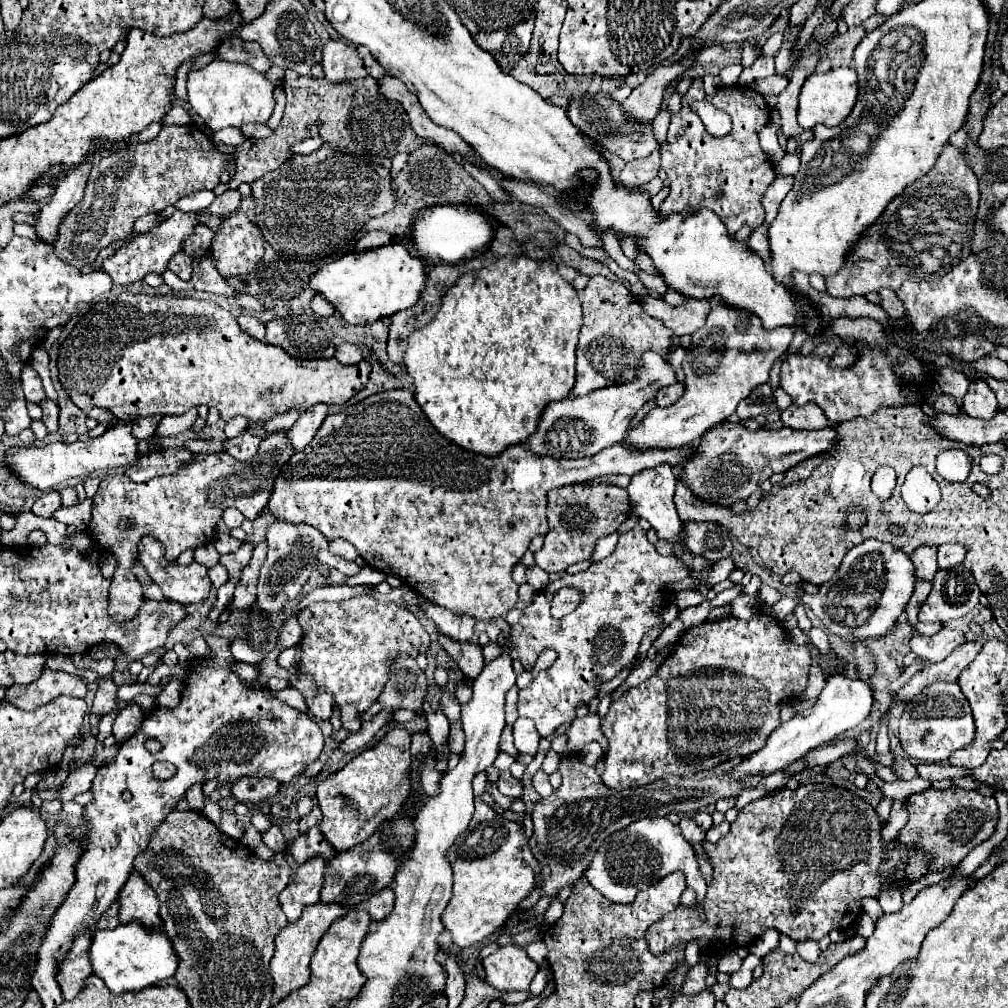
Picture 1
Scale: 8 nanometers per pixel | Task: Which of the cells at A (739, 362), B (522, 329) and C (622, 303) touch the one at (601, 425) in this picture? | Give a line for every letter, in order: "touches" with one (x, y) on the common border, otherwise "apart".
A: touches (625, 435)
B: touches (540, 415)
C: touches (622, 381)

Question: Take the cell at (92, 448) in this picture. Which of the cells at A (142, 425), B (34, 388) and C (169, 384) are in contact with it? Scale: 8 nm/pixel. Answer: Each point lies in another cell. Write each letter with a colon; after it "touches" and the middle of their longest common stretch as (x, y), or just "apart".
A: touches (131, 434)
B: apart
C: touches (124, 421)

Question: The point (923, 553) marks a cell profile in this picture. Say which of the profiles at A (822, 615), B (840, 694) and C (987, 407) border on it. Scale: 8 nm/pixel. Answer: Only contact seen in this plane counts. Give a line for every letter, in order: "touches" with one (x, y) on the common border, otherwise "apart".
A: touches (913, 567)
B: apart
C: apart

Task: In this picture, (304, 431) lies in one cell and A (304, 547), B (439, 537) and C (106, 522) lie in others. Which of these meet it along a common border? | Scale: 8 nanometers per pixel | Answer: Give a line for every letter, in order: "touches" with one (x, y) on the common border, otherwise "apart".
A: apart
B: touches (313, 436)
C: touches (289, 440)

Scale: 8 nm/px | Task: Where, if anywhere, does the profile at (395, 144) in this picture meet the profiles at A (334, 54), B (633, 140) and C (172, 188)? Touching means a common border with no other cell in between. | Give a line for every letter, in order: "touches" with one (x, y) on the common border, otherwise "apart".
A: touches (341, 82)
B: apart
C: touches (233, 160)

